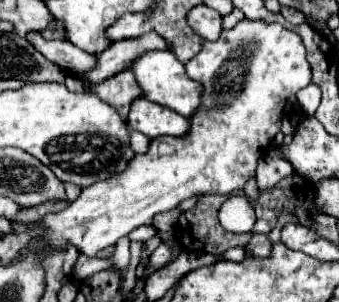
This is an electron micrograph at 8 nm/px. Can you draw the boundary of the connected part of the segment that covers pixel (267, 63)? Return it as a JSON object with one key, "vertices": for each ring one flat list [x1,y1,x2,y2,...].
{"vertices":[[242,20,236,28,224,30,216,42,204,40,200,54,186,64,186,72,204,86,202,106,198,108,196,116,190,118,190,134,184,138,154,138,150,142,150,150,146,154,136,154,124,172,84,188,66,210,48,214,40,226,44,226,46,242,50,242,56,250,64,250,66,244,72,242,82,254,96,256,98,250,116,244,134,228,150,224,158,212,172,210,186,198,196,194,232,194,234,190,244,188,244,184,256,174,260,156,272,146,276,134,280,132,286,110,292,110,292,114,298,110,294,100,296,92,312,82,312,70,306,60,302,38,280,24,252,20]]}

